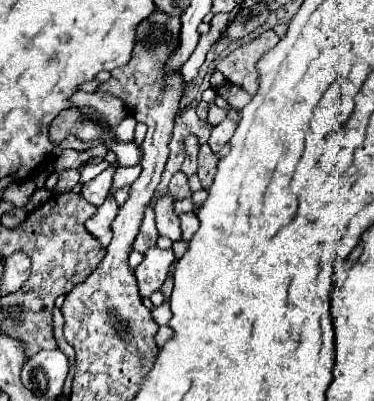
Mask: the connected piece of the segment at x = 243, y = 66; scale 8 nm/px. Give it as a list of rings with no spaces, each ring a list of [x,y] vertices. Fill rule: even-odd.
[[[266,30],[258,38],[232,50],[226,58],[218,62],[216,70],[220,70],[228,82],[244,88],[250,96],[254,96],[258,90],[258,76],[254,64],[266,50],[274,48],[278,40],[280,36],[274,30]]]

